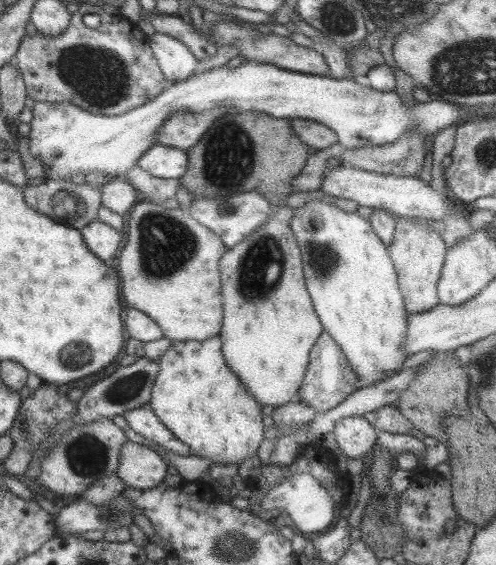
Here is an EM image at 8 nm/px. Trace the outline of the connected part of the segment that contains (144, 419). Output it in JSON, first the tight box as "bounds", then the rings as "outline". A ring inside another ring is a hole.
{"bounds":[122,403,192,455],"outline":[[[149,403],[125,411],[122,415],[127,422],[129,429],[141,435],[144,439],[150,439],[154,443],[166,449],[166,452],[176,455],[192,455],[190,449],[175,438],[175,435],[162,425],[162,422],[155,416]]]}

